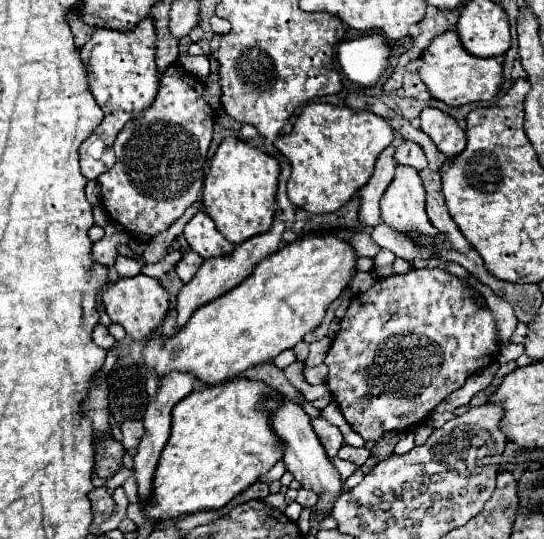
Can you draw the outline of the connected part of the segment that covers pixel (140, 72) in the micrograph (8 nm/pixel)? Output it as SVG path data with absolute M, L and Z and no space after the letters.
M143 19L133 31L119 33L113 29L97 29L93 37L81 47L81 59L89 69L89 87L103 109L105 119L95 129L95 133L81 145L81 173L87 179L97 179L97 175L109 171L115 163L113 141L123 125L135 119L143 109L147 109L159 89L157 65L155 65L155 27L153 19Z

